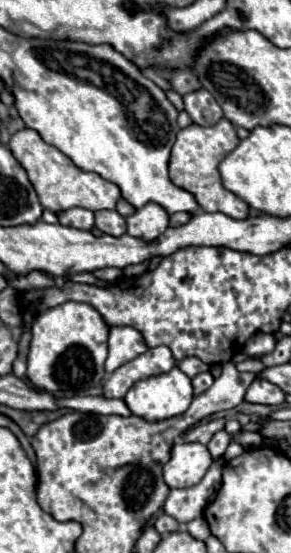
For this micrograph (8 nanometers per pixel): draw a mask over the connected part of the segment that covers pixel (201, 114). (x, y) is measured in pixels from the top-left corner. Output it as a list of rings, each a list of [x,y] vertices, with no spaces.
[[[204,88],[188,92],[182,98],[184,98],[184,110],[190,114],[194,124],[212,126],[212,124],[216,124],[224,116],[220,106],[218,106],[218,102]]]

